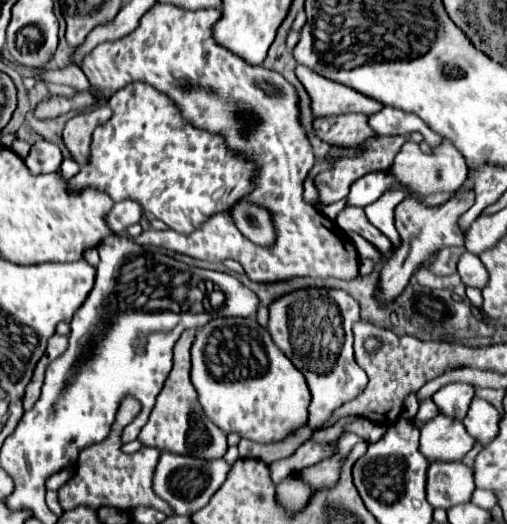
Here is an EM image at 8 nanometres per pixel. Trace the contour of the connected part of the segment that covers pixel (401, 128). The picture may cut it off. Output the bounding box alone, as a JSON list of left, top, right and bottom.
[368,107,442,149]

